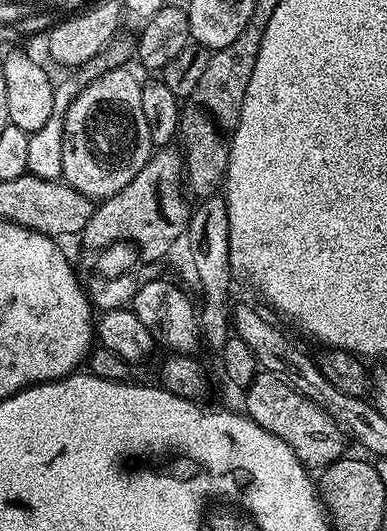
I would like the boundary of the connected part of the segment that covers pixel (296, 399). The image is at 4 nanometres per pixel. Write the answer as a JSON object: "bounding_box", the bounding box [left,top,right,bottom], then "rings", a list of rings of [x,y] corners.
{"bounding_box":[244,371,347,467],"rings":[[[258,371],[249,386],[244,389],[246,395],[245,412],[264,431],[284,439],[288,447],[302,464],[307,467],[325,467],[337,461],[347,452],[344,434],[339,425],[333,421],[316,403],[304,399],[287,381],[265,371]]]}

